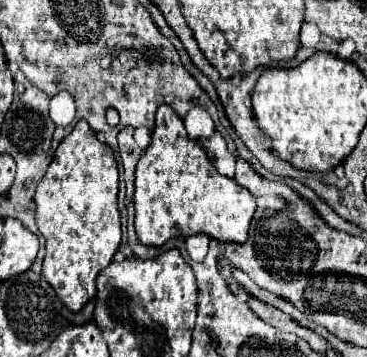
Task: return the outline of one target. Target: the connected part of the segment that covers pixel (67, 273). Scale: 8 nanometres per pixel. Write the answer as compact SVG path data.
M78 120L74 130L60 142L44 178L36 186L36 226L46 238L46 256L42 276L56 290L56 296L66 308L78 312L96 294L98 274L112 262L120 246L120 212L118 212L118 166L114 152L108 144L102 144L90 130L86 120Z

